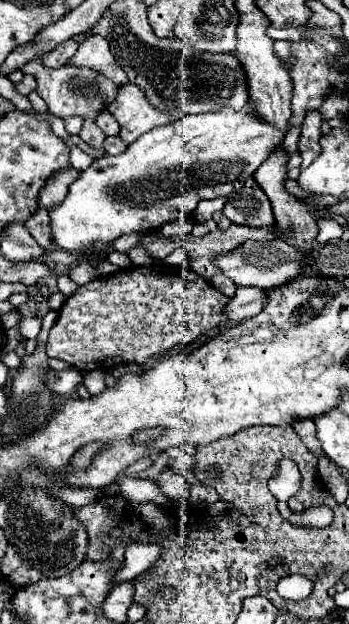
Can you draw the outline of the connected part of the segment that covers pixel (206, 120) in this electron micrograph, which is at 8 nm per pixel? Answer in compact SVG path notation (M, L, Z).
M250 105L240 111L220 109L214 113L184 115L182 119L154 127L136 139L120 155L104 155L96 159L82 175L70 185L68 195L62 205L50 209L52 241L64 251L84 251L110 247L114 239L134 231L154 231L162 223L170 221L170 213L192 213L202 199L226 197L232 191L240 191L244 181L254 175L254 171L270 157L270 153L282 143L286 131L280 131L264 121L260 121Z

